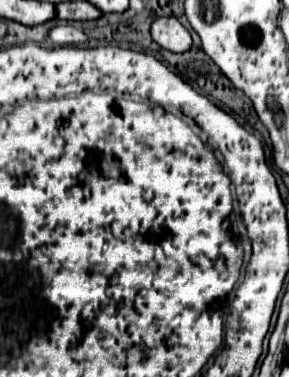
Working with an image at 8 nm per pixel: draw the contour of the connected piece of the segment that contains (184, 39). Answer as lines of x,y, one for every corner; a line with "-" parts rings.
174,16
154,20
150,34
152,34
154,42
158,42
162,48
166,48
170,52
186,52
192,44
190,32

